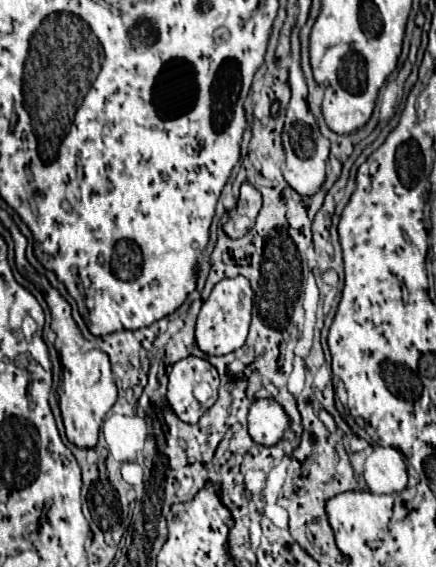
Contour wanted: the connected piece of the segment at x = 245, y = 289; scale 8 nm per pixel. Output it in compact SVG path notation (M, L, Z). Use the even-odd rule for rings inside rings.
M245 277L223 279L215 285L211 297L201 307L201 317L197 319L195 339L201 351L235 351L247 339L247 329L253 309L253 291Z

